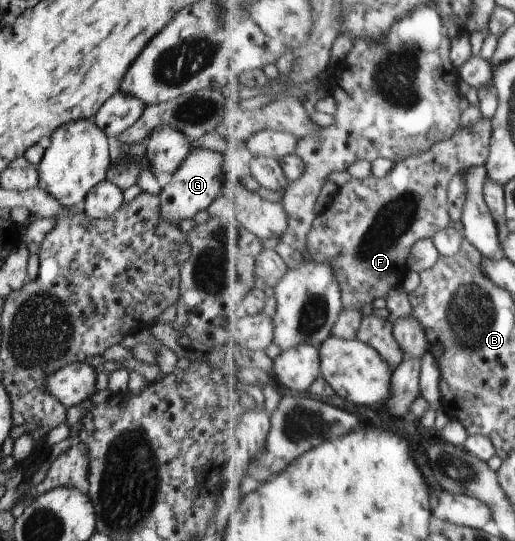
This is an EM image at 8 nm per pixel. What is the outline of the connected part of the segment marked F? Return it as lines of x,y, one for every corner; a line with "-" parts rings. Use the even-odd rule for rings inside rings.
482,117
478,123
471,127
460,127
460,131
450,140
440,141
439,143
436,143
431,150
424,151
423,153
407,158
405,161
398,162
397,167
386,178
378,178
373,175
366,179
353,178
347,185
341,187
339,193
336,195
336,201
333,201
332,205
316,219
312,232
309,234
307,245
315,260
328,263
329,266
336,271
343,288
345,308
355,308
362,312
362,307
364,307
364,305
368,305
368,303
372,304
376,299
387,299
391,292
403,284
404,276
409,273
408,266
410,265
412,249
415,244
425,238
433,239
441,230
447,229
449,227
448,225
450,225
450,221
452,221
448,193
454,188
455,177
466,171
466,169
487,166
488,161
491,158
494,131
495,126
493,125
493,119
485,119

